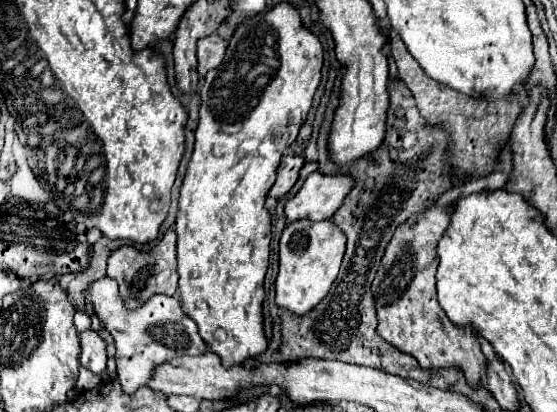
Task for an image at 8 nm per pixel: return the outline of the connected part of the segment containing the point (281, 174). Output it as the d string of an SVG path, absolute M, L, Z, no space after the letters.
M287 153L283 155L281 159L281 165L279 165L279 171L277 171L277 181L275 185L269 189L269 197L273 199L281 199L289 193L289 189L295 185L297 177L299 177L299 169L303 167L305 159L301 155L293 155L293 153Z

